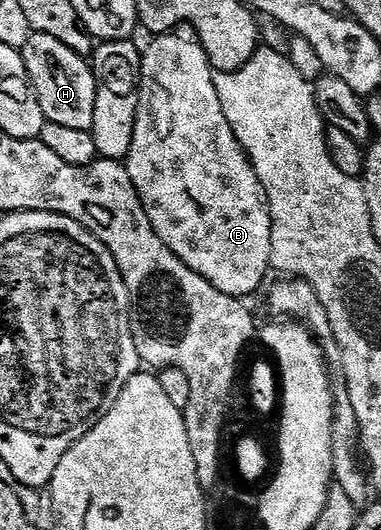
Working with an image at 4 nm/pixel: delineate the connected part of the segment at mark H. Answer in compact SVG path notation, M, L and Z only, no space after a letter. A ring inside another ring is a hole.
M32 32L21 48L27 80L31 83L44 121L61 123L61 127L87 129L91 124L91 102L95 90L91 80L91 67L84 54L74 53L65 43L53 39L53 35Z

